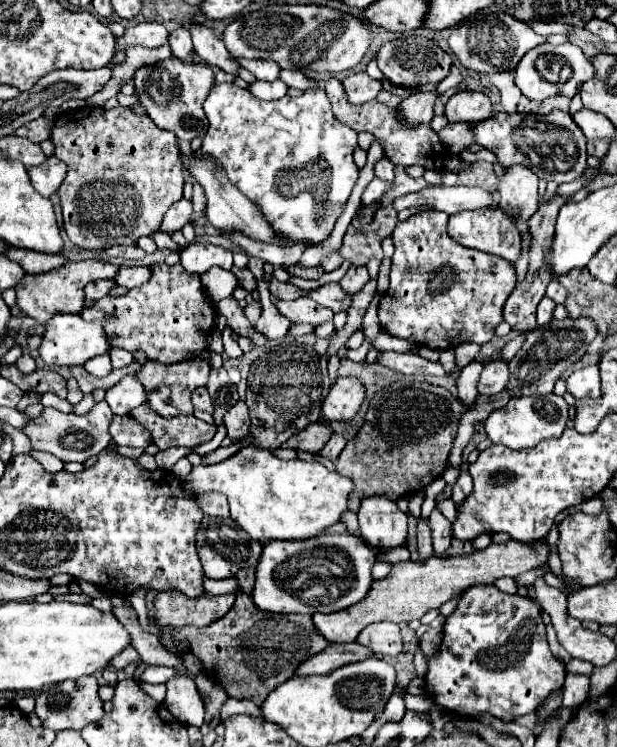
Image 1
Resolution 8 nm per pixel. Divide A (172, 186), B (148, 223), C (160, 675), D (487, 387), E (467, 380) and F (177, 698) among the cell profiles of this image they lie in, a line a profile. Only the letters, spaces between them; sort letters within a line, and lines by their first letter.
A B
C
D
E
F

